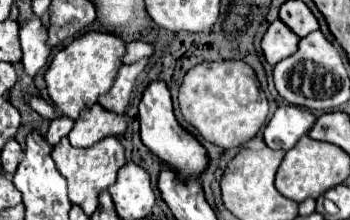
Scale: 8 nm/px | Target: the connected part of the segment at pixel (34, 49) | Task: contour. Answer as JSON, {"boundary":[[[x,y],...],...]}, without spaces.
{"boundary":[[[30,19],[28,25],[20,29],[20,43],[24,51],[22,63],[26,69],[26,75],[30,75],[32,79],[46,65],[50,55],[50,49],[46,47],[44,39],[46,39],[46,29],[42,27],[40,19]]]}

